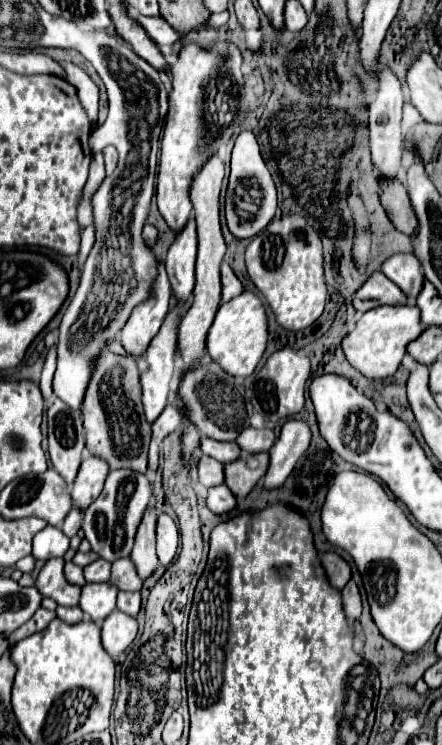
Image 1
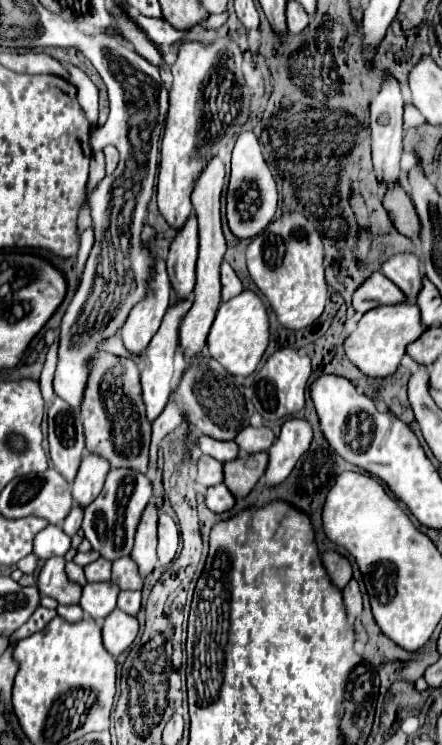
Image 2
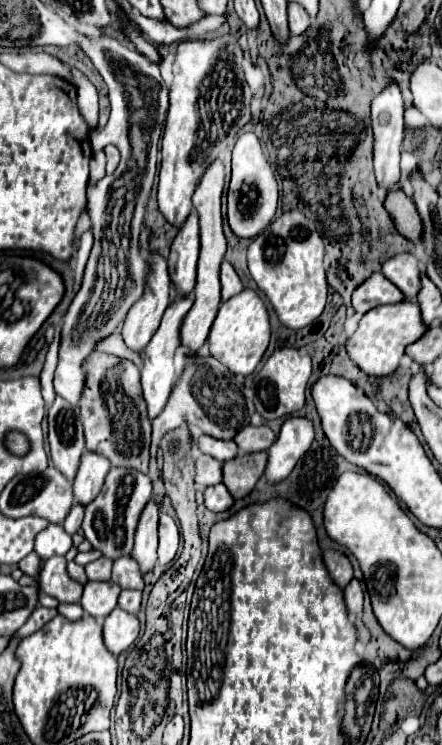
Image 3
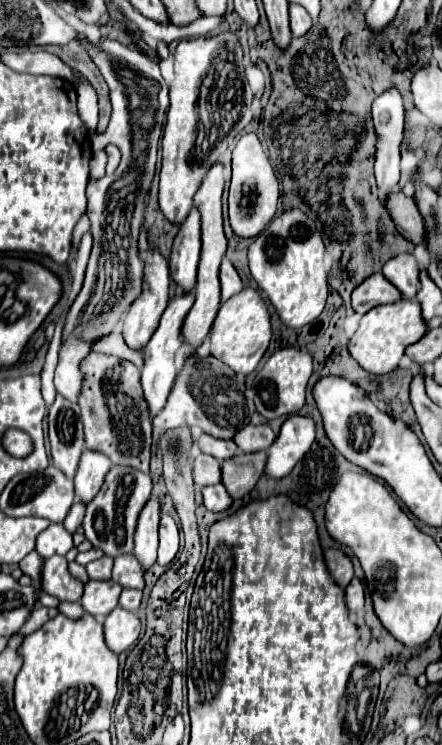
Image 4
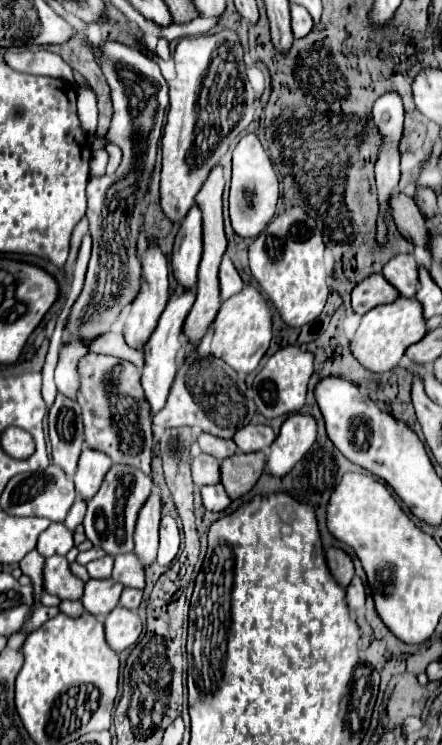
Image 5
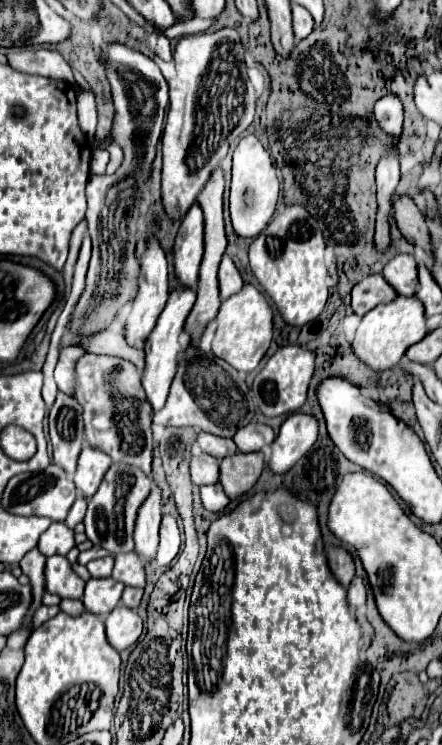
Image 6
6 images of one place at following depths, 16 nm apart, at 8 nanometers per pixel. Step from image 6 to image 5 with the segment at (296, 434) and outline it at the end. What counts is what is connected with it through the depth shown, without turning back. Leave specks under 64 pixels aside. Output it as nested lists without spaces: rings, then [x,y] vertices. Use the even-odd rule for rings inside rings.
[[[290,414],[280,428],[280,434],[272,442],[272,454],[266,470],[276,476],[284,476],[292,466],[310,450],[316,442],[318,424],[312,416]]]

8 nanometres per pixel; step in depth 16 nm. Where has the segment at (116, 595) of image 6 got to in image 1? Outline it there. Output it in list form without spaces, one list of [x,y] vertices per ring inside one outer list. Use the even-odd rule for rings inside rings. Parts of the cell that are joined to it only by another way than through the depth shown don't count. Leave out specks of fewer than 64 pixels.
[[[110,582],[102,584],[86,584],[80,596],[80,608],[94,620],[102,622],[114,608],[116,608],[116,594],[118,588]]]

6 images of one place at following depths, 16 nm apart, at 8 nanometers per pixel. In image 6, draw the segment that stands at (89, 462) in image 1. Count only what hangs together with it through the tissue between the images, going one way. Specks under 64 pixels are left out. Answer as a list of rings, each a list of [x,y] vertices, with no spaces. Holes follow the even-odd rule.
[[[84,446],[78,458],[76,474],[74,474],[74,484],[78,492],[86,498],[92,498],[110,464],[112,460],[106,452],[100,452],[92,446]]]

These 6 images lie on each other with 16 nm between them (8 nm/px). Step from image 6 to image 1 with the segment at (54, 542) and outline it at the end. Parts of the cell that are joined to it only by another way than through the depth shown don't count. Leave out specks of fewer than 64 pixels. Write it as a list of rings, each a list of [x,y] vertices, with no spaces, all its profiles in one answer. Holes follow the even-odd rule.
[[[46,526],[42,532],[34,536],[32,554],[38,560],[46,562],[54,556],[64,556],[68,548],[70,548],[70,538],[58,526]]]

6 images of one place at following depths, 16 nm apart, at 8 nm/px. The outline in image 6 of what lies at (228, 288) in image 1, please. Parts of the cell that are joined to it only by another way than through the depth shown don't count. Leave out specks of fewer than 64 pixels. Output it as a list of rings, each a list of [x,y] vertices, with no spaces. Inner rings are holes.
[[[224,256],[222,262],[220,262],[220,268],[218,268],[218,286],[220,286],[220,296],[222,300],[230,298],[232,294],[240,292],[244,282],[242,282],[242,276],[238,272],[238,268],[234,266],[232,258],[230,256]]]

